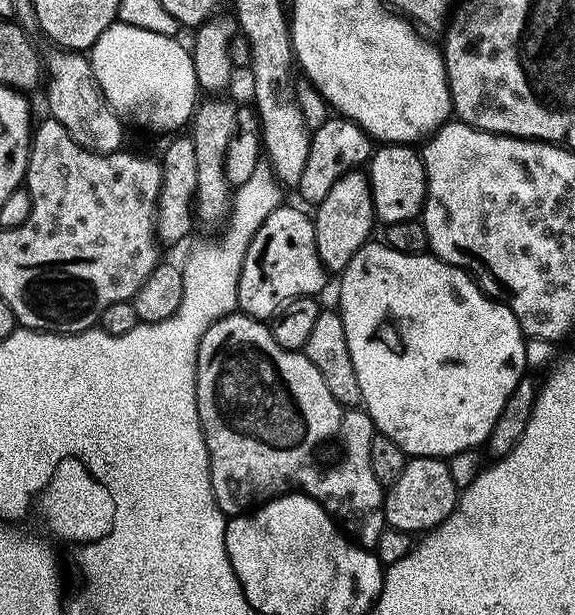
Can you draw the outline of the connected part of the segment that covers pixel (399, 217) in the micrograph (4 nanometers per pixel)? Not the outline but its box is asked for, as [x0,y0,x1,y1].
[368,144,428,225]

